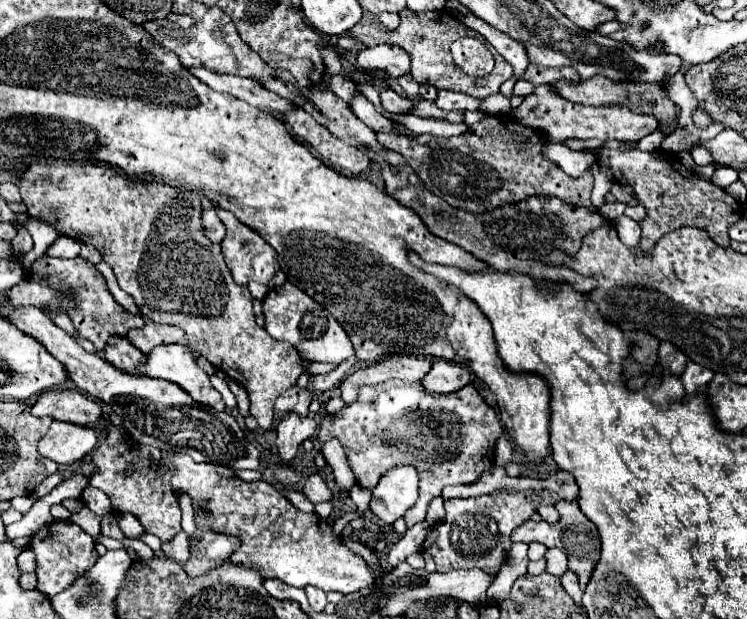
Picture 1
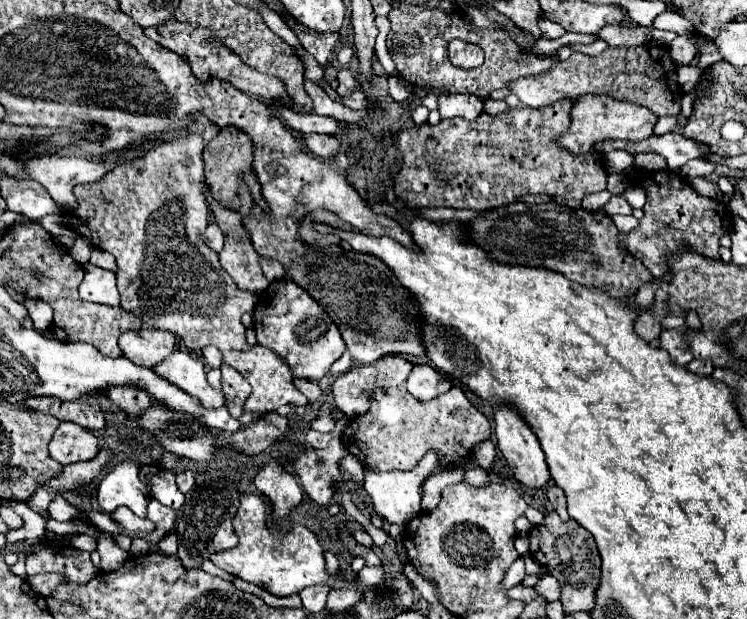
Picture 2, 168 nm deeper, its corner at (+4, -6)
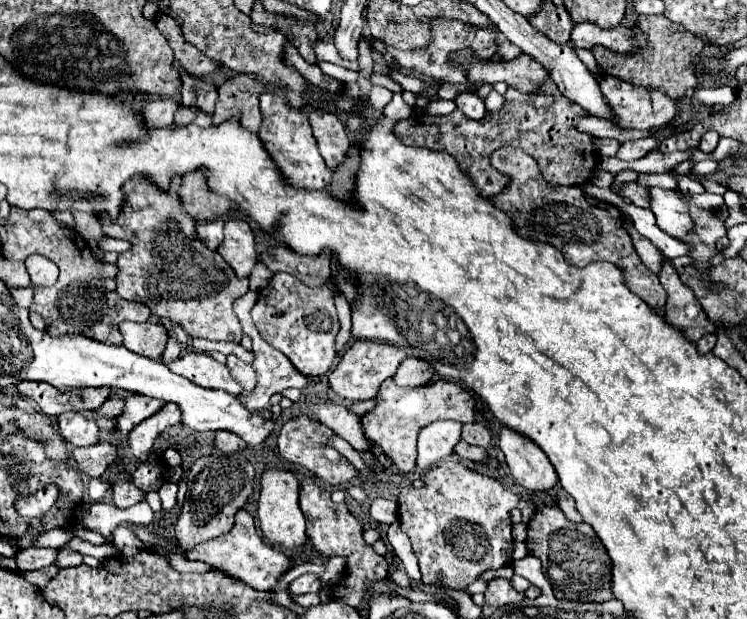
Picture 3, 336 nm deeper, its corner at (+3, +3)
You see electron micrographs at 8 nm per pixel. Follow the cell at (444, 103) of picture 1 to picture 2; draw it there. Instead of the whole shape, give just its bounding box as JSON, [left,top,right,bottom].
[439,94,483,120]

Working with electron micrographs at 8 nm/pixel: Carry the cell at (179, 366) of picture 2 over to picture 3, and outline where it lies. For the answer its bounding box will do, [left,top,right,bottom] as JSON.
[168,351,242,395]

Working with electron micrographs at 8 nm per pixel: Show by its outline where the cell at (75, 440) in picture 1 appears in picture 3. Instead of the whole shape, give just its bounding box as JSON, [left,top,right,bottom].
[58,413,98,447]

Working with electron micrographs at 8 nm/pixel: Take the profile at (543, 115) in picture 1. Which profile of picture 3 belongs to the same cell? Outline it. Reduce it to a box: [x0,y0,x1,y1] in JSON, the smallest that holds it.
[600,75,678,131]

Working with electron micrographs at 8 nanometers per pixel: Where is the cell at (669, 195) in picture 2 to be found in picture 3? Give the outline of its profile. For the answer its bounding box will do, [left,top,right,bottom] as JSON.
[618,181,646,207]

